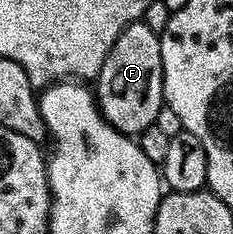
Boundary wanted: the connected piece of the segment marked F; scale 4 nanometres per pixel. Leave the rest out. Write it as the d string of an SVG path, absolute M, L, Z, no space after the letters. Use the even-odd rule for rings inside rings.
M141 19L125 27L125 31L121 31L121 35L113 43L109 55L105 55L105 63L93 89L97 94L100 113L117 131L138 135L155 124L158 112L165 104L159 34L149 31L149 27Z

